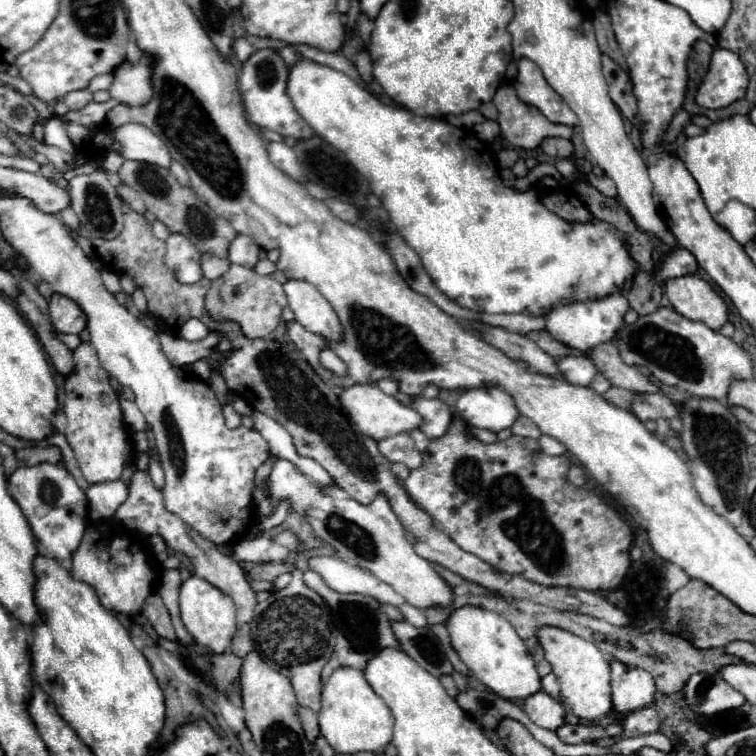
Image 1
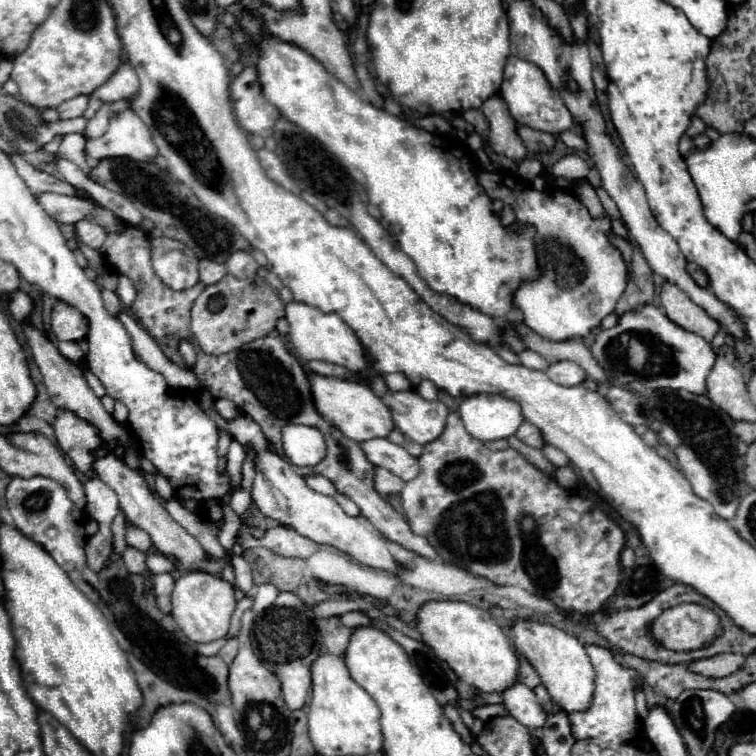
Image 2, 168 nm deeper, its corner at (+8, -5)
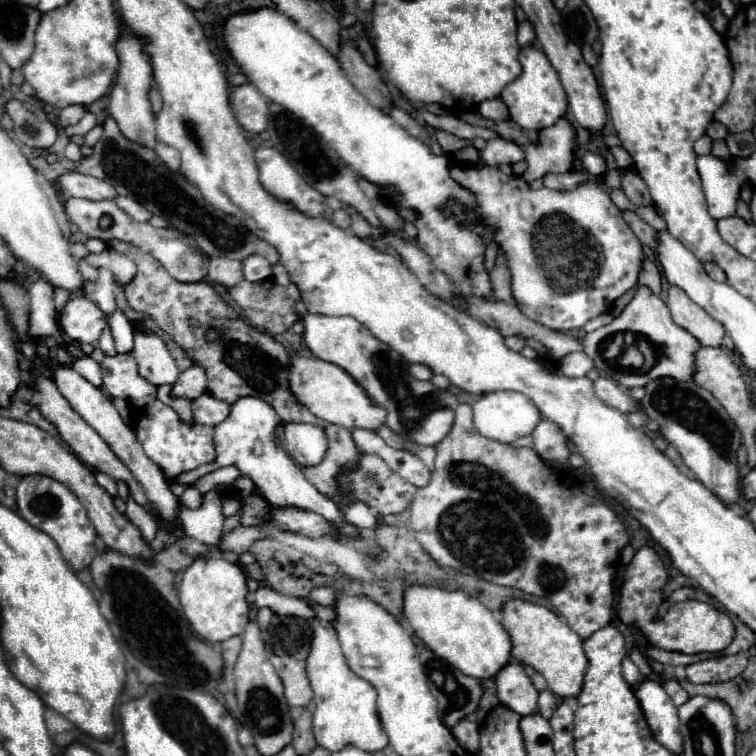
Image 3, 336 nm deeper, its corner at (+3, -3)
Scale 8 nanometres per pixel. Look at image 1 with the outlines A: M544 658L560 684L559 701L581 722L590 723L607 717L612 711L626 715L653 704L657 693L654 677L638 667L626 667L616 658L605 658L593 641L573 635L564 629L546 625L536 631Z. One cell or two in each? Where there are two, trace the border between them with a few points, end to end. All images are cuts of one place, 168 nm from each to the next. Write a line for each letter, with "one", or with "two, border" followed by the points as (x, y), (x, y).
A: two, border (608, 659), (610, 667), (611, 708), (613, 710)

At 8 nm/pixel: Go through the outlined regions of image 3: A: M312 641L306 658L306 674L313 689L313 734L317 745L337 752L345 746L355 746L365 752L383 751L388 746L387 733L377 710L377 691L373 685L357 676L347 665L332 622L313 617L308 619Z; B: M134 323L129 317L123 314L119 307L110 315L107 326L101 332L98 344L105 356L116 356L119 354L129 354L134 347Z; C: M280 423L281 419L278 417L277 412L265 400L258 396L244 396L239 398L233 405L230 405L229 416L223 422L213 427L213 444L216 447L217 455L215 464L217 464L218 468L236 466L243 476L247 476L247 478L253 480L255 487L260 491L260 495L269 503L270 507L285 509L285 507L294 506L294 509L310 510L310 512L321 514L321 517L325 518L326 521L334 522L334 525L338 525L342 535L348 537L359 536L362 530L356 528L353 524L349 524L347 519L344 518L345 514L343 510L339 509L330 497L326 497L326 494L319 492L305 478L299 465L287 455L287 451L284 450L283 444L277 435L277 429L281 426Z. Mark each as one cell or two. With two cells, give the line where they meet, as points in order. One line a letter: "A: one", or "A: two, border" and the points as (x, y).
A: one
B: two, border (108, 322), (114, 349), (117, 352)
C: one

